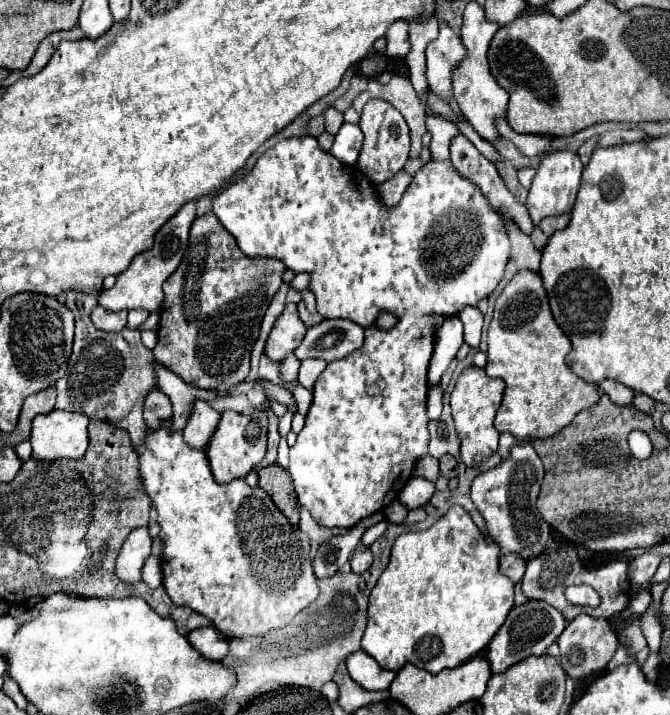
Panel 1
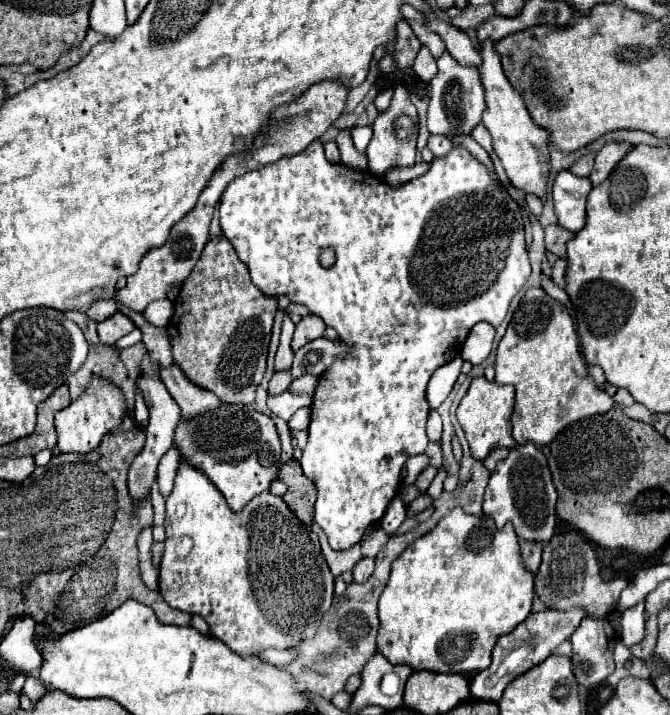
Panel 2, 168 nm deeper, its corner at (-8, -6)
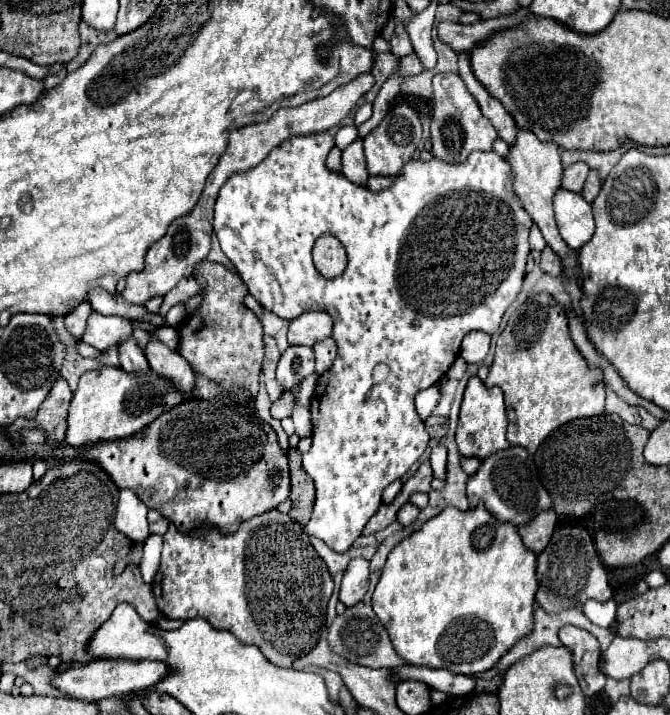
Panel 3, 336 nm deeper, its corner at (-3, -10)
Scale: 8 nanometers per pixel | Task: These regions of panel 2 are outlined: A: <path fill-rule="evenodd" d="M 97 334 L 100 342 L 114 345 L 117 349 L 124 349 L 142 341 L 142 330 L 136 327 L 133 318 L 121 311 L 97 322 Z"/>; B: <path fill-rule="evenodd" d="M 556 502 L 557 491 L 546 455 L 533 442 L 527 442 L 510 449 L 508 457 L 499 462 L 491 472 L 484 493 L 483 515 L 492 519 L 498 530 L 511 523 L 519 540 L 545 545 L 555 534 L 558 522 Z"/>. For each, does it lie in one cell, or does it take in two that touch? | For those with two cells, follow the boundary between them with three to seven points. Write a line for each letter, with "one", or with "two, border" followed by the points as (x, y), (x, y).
A: two, border (136, 328), (120, 337), (114, 344)
B: one

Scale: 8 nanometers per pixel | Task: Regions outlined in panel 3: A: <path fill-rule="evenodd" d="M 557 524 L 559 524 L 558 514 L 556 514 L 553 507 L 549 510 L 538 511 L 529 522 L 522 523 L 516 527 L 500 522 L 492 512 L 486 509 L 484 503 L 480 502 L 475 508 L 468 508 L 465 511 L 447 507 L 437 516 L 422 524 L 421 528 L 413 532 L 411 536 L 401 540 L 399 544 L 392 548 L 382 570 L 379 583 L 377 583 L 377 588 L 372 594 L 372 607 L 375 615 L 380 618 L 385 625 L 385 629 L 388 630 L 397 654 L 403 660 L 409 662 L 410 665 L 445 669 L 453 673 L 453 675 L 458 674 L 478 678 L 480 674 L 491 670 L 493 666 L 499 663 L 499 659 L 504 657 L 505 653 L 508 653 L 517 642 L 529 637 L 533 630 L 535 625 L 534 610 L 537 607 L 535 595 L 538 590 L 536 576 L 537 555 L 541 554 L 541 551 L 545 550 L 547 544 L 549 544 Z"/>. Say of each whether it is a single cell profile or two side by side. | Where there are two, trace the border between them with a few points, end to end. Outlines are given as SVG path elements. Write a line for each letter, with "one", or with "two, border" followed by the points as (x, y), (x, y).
A: two, border (518, 527), (517, 531), (522, 542), (536, 555)

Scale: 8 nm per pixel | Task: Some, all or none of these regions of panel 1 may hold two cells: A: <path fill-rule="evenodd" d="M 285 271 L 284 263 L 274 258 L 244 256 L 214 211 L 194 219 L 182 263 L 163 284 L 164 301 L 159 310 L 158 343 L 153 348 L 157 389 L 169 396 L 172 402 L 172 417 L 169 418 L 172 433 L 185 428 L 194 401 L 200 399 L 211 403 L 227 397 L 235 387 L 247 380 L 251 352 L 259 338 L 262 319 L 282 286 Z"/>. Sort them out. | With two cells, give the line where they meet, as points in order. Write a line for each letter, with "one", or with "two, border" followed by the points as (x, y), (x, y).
A: two, border (155, 361), (165, 365), (188, 383), (202, 389), (216, 391), (222, 397)

